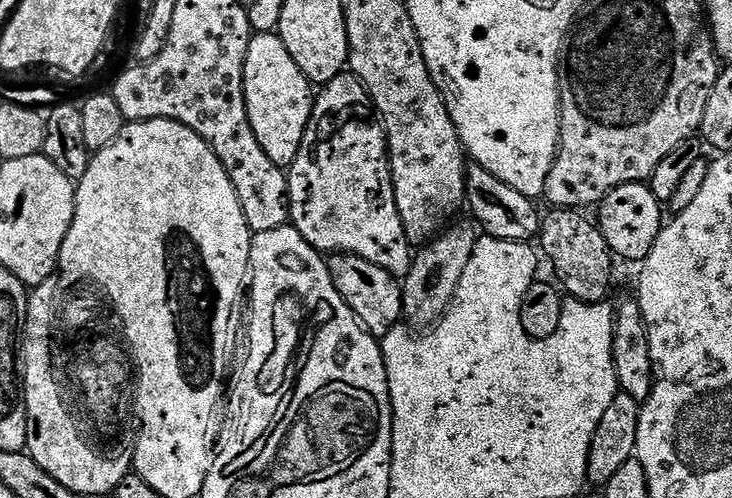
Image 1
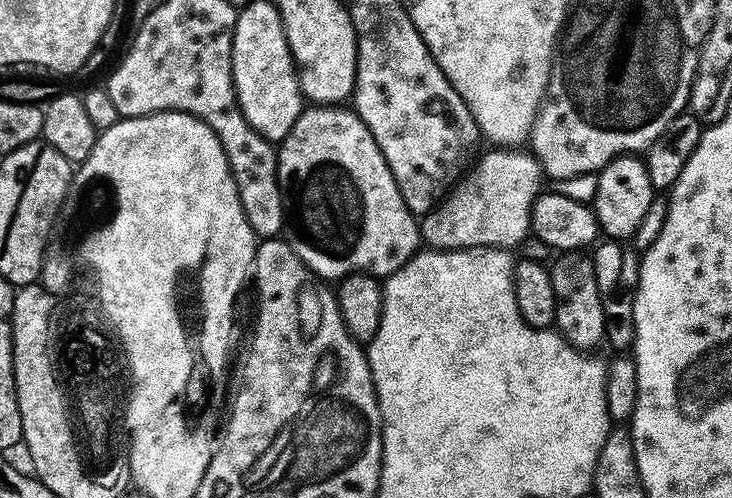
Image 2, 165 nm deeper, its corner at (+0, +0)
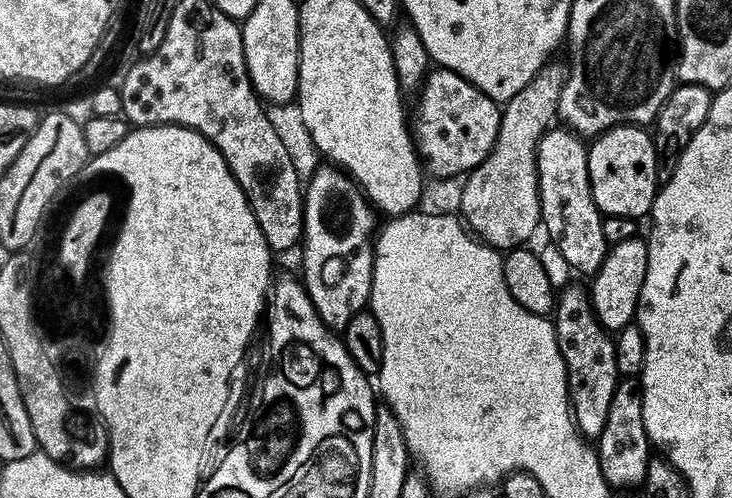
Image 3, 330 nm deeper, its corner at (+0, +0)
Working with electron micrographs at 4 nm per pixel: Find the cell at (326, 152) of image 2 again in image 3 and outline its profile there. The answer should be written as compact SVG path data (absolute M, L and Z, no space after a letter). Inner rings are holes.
M321 166L312 179L307 181L304 193L304 276L302 283L308 289L308 296L318 310L318 318L331 332L342 334L354 322L354 318L372 303L372 279L374 278L374 237L378 232L377 213L368 202L359 184L347 172L335 166Z

